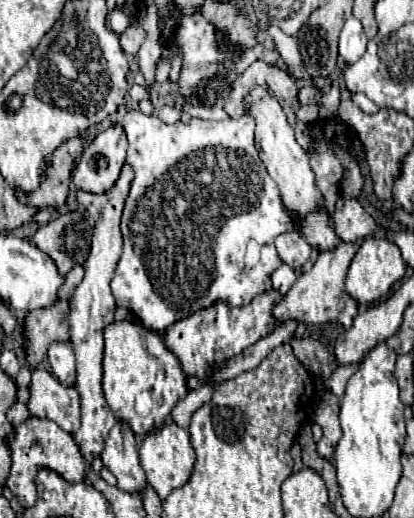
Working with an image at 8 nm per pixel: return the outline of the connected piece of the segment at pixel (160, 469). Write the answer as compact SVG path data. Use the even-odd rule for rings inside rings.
M169 424L159 434L149 434L139 448L139 462L147 474L149 486L153 486L155 492L159 494L159 498L165 500L169 496L169 492L175 488L181 488L193 472L195 452L189 442L189 432L179 428L177 424Z

